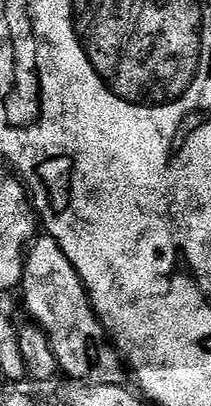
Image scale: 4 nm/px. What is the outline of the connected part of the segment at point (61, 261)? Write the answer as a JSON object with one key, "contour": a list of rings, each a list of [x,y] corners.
{"contour":[[[47,234],[37,235],[32,241],[24,258],[24,279],[22,281],[22,293],[24,292],[24,308],[29,312],[31,319],[44,332],[50,344],[50,350],[54,352],[56,367],[61,373],[69,377],[69,381],[78,384],[119,384],[125,383],[126,368],[112,347],[96,312],[92,309],[92,299],[84,288],[82,278],[76,273],[76,267],[62,254],[58,242],[53,236]]]}

